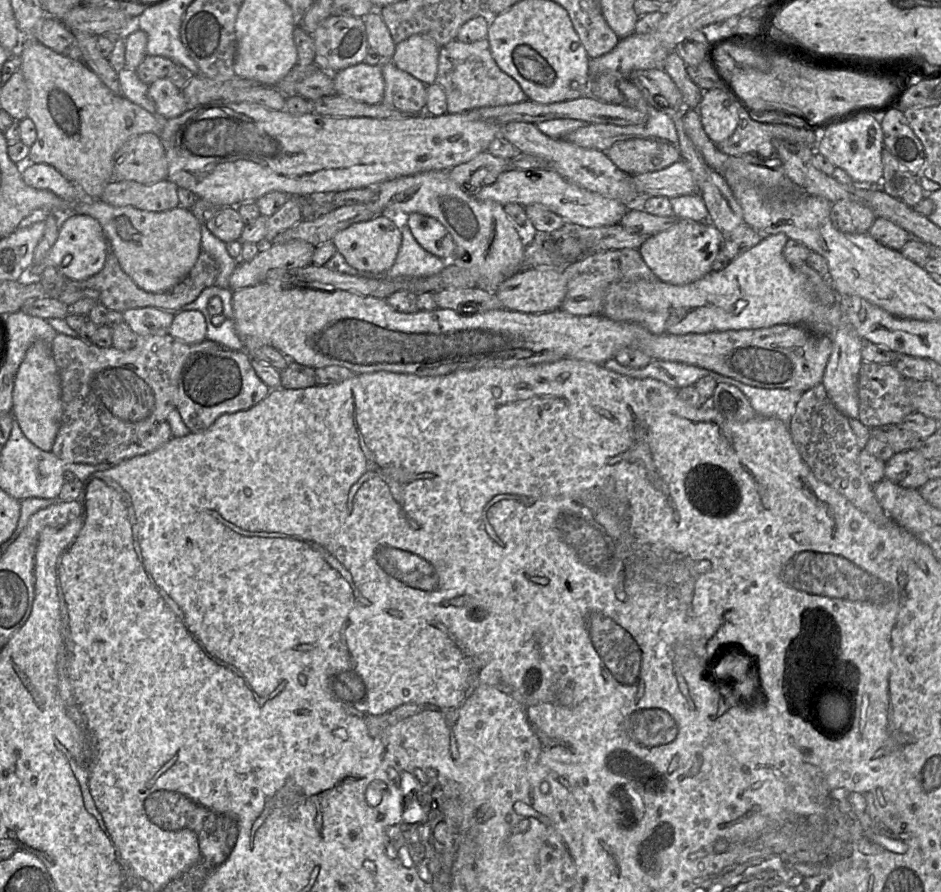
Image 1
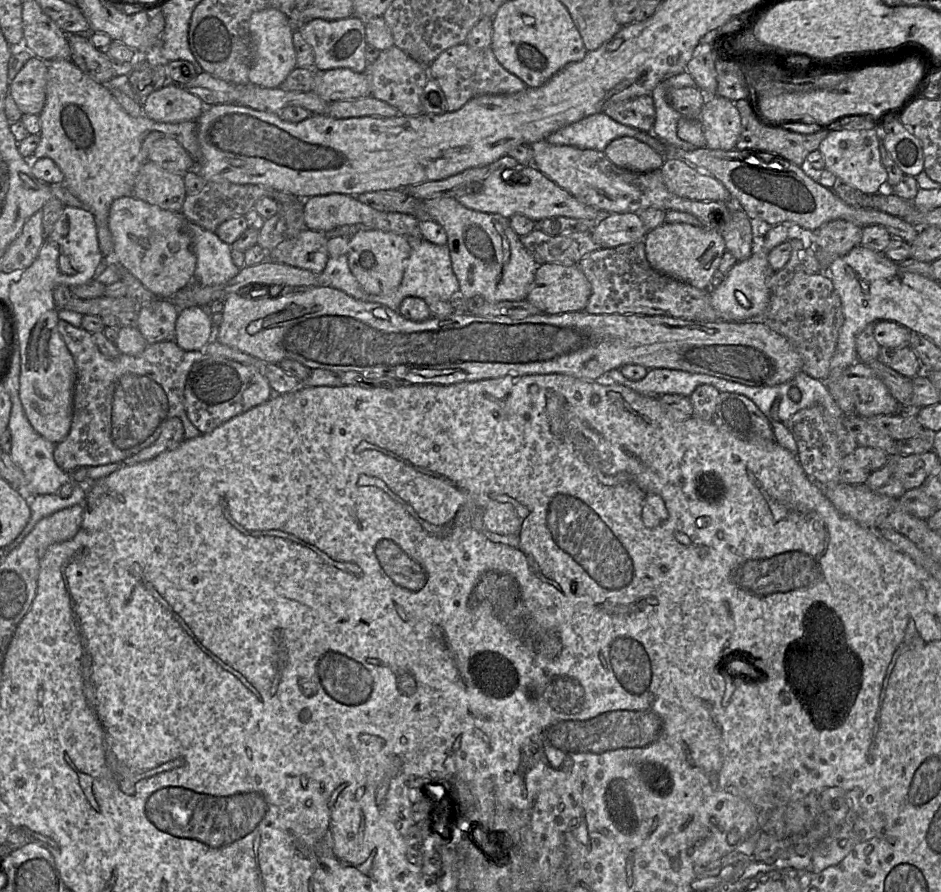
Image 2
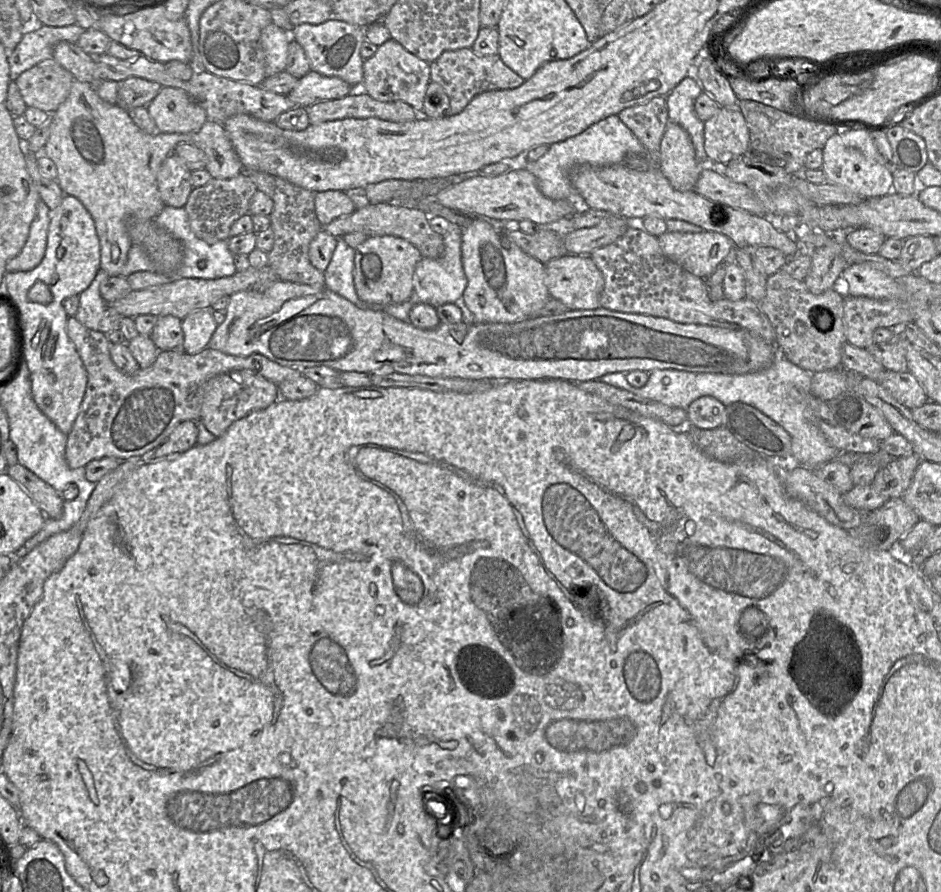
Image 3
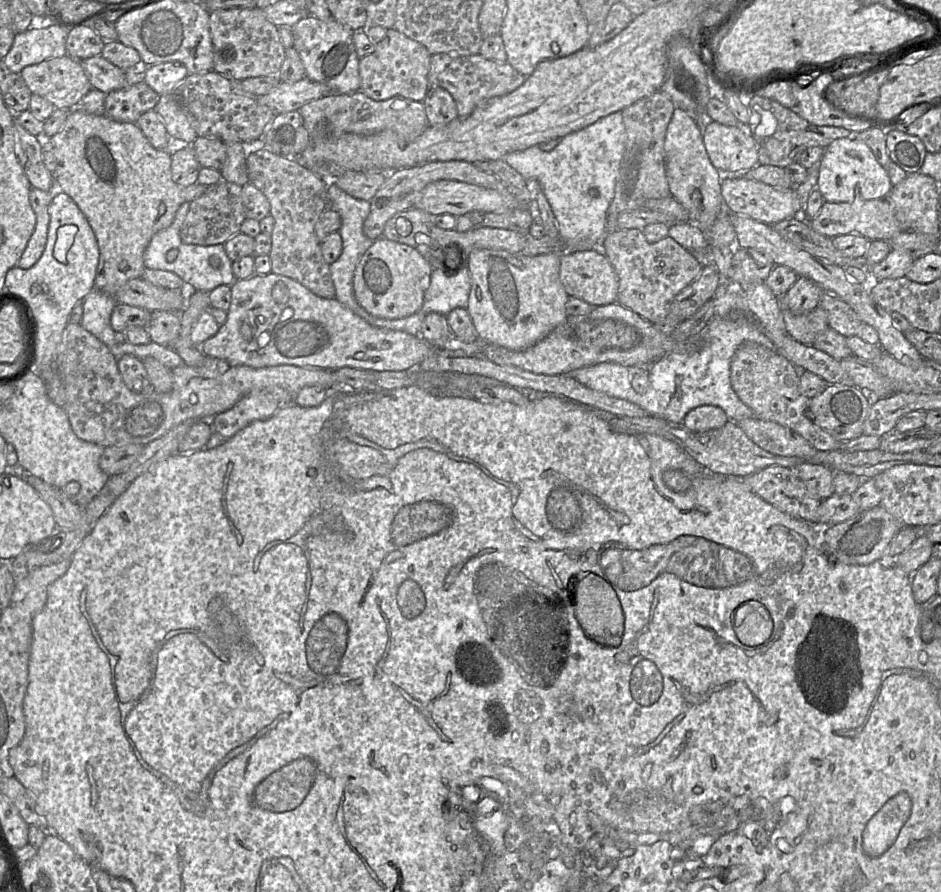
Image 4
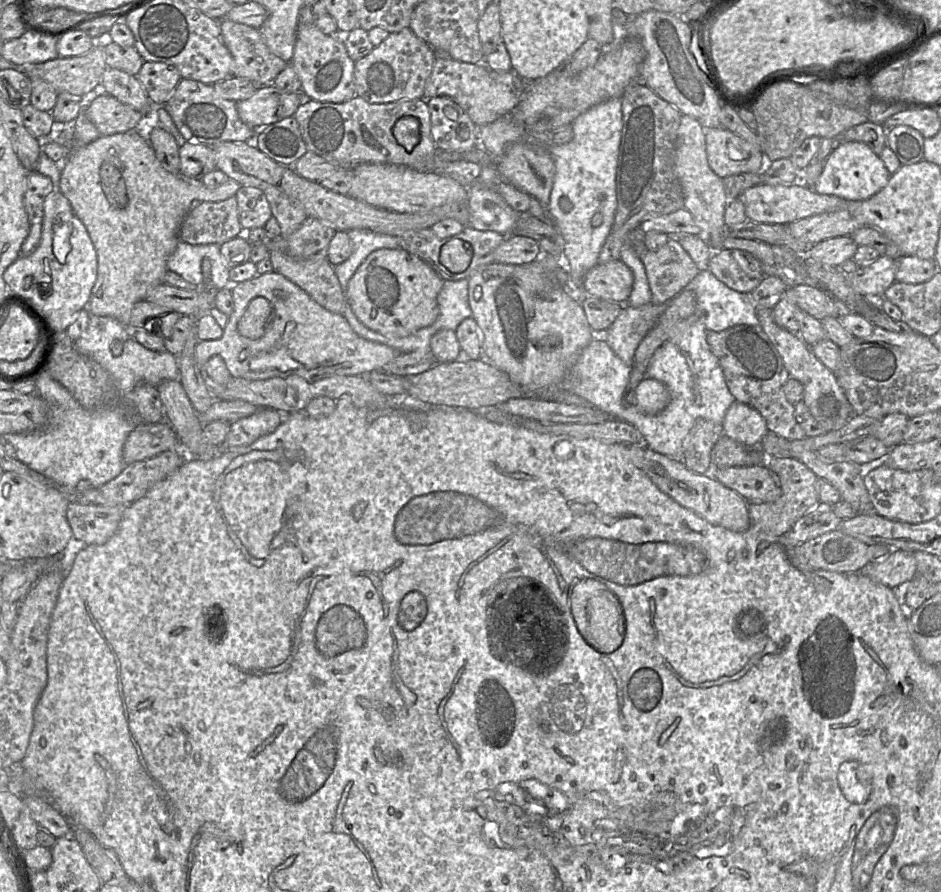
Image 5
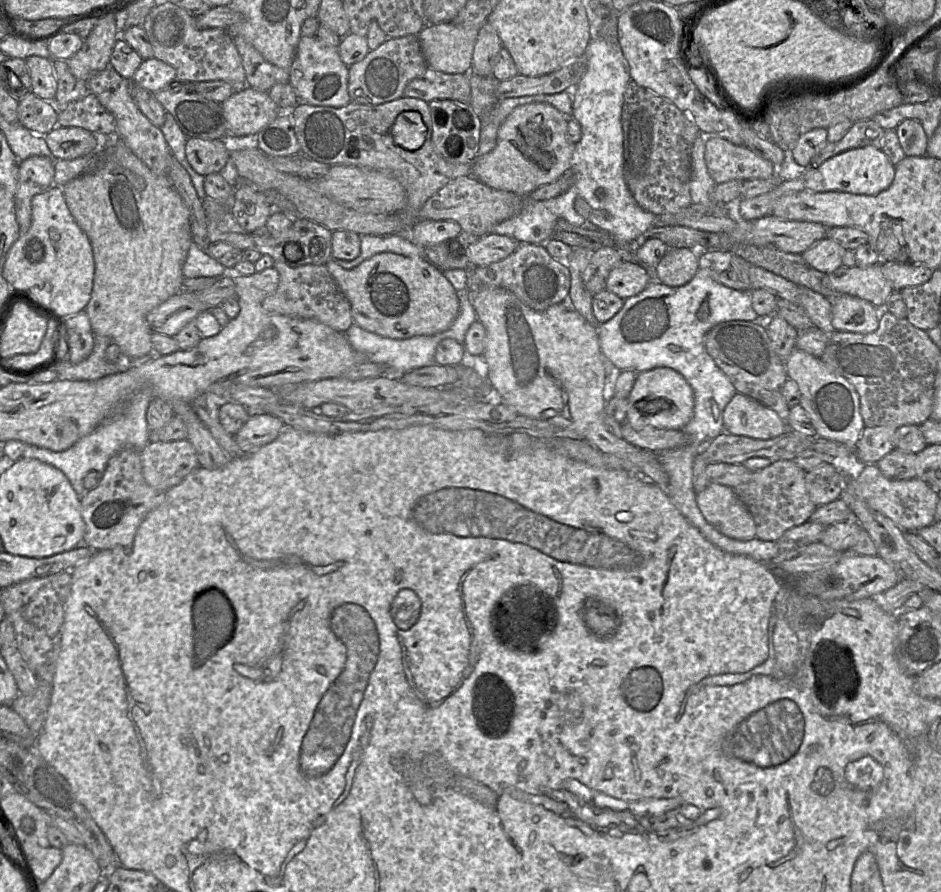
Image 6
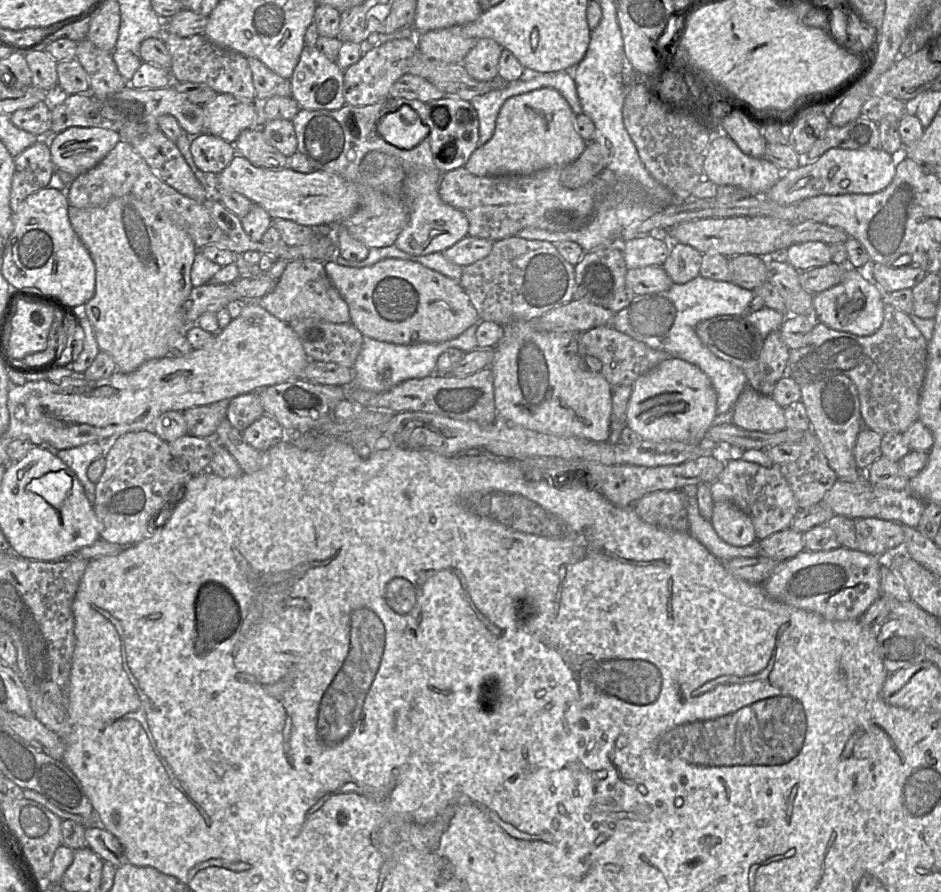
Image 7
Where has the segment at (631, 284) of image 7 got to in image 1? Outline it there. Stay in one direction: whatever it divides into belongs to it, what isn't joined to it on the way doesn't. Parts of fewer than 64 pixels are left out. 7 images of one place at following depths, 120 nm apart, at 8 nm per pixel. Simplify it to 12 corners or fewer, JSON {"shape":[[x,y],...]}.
{"shape":[[524,269],[495,295],[506,310],[551,312],[566,296],[562,269]]}

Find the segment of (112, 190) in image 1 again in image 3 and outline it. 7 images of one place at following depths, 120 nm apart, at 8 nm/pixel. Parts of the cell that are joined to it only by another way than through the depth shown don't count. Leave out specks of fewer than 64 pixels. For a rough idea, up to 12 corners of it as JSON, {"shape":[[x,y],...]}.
{"shape":[[176,154],[157,173],[165,206],[184,207],[191,172]]}

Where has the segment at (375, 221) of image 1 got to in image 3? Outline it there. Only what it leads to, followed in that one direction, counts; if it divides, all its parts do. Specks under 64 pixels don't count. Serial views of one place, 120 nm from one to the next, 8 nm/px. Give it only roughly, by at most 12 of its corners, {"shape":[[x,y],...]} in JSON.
{"shape":[[369,236],[355,254],[360,299],[400,304],[413,293],[419,250]]}

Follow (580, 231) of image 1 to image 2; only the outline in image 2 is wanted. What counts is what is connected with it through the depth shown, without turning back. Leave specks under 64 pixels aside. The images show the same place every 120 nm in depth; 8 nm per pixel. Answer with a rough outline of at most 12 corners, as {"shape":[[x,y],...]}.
{"shape":[[590,231],[519,237],[538,265],[572,266],[598,250]]}

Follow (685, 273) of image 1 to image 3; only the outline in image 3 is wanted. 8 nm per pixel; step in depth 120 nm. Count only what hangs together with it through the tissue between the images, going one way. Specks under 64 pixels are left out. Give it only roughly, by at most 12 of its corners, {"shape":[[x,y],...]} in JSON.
{"shape":[[668,232],[664,256],[706,279],[731,258],[733,241],[717,232]]}

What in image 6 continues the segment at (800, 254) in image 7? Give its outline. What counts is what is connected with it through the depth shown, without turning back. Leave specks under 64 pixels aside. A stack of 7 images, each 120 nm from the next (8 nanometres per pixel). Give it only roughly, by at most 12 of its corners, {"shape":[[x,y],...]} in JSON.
{"shape":[[824,238],[801,256],[829,274],[842,266],[845,250]]}

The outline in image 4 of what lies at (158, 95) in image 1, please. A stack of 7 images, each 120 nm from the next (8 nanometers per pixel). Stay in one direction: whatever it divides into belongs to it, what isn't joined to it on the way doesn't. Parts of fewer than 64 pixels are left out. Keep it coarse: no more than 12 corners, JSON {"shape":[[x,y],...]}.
{"shape":[[171,94],[154,108],[170,136],[193,143],[193,117]]}

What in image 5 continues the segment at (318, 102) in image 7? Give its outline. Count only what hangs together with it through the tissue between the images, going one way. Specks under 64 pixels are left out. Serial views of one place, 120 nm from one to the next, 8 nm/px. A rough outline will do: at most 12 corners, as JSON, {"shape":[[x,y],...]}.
{"shape":[[298,24],[291,61],[310,99],[355,94],[343,37]]}

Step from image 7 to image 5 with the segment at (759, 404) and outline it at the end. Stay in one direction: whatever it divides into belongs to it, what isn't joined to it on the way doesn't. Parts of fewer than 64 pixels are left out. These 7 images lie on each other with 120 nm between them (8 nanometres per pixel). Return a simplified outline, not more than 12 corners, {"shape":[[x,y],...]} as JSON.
{"shape":[[739,401],[728,408],[724,435],[758,447],[768,432],[760,412]]}

